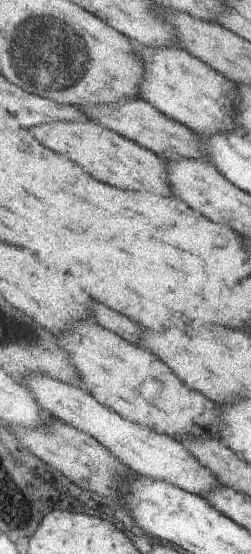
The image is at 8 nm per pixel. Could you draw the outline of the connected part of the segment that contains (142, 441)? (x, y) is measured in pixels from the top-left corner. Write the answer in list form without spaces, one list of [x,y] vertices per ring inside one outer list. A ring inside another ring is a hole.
[[[43,372],[27,376],[21,382],[33,392],[37,402],[45,410],[49,410],[53,416],[57,416],[59,421],[74,426],[90,434],[95,440],[99,440],[107,450],[111,450],[111,454],[117,456],[124,465],[127,464],[136,475],[153,478],[153,480],[165,480],[173,486],[178,486],[202,497],[207,496],[209,492],[215,492],[215,488],[223,488],[221,480],[209,468],[205,468],[197,460],[195,454],[191,454],[191,450],[187,450],[187,446],[182,441],[161,434],[144,424],[137,424],[126,419],[123,415],[100,403],[88,390],[55,380]]]

